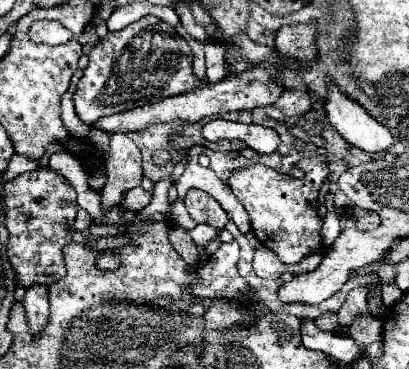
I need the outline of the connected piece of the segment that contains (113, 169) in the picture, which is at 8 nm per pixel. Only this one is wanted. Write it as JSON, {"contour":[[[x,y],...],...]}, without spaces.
{"contour":[[[113,133],[111,135],[111,147],[105,159],[107,169],[107,183],[101,191],[101,199],[105,209],[113,209],[113,205],[119,205],[123,199],[123,193],[141,185],[141,151],[135,147],[135,143],[123,135]]]}

